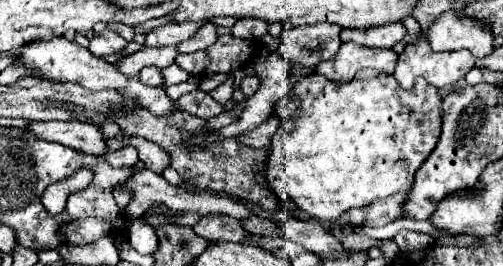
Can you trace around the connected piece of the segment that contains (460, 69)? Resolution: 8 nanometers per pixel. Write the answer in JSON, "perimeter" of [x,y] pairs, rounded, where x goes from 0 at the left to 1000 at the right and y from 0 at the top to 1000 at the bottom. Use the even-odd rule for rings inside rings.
{"perimeter":[[[835,135],[831,158],[811,165],[791,211],[783,293],[803,338],[819,338],[827,293],[843,293],[851,316],[879,331],[922,293],[942,233],[946,218],[930,188],[863,195]]]}

